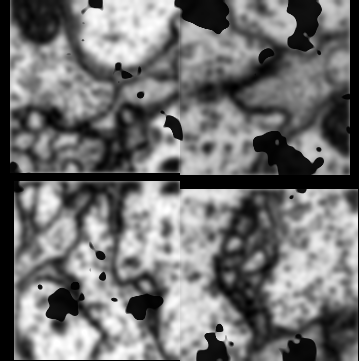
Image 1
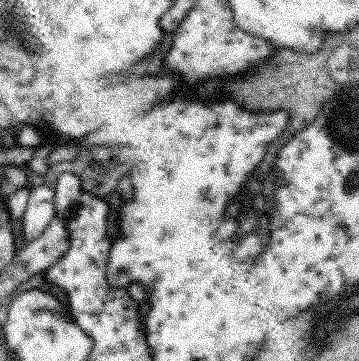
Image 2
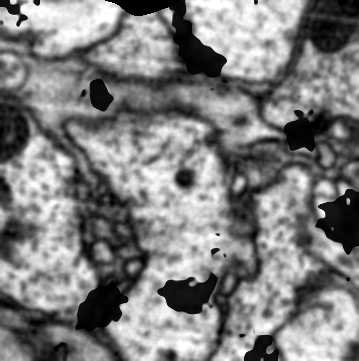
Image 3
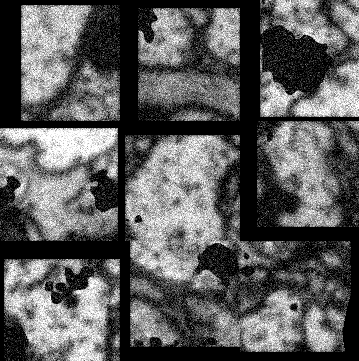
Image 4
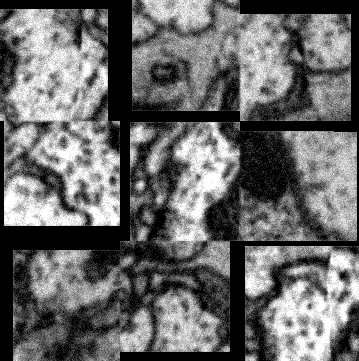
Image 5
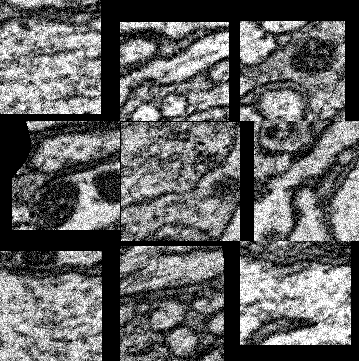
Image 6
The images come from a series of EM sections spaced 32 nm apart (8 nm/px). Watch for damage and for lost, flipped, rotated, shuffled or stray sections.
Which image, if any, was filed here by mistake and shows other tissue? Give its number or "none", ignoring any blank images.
6

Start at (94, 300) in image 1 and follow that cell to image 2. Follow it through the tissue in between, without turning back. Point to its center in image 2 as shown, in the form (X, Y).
(119, 360)

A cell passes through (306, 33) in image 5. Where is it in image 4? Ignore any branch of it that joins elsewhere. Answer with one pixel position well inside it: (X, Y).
(164, 38)

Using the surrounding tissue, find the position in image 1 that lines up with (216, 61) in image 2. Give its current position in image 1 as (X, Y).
(213, 62)

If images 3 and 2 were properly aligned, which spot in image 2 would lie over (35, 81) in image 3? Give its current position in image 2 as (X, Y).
(317, 74)

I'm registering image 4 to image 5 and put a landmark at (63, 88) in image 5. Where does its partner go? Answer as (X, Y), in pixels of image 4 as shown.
(174, 182)

